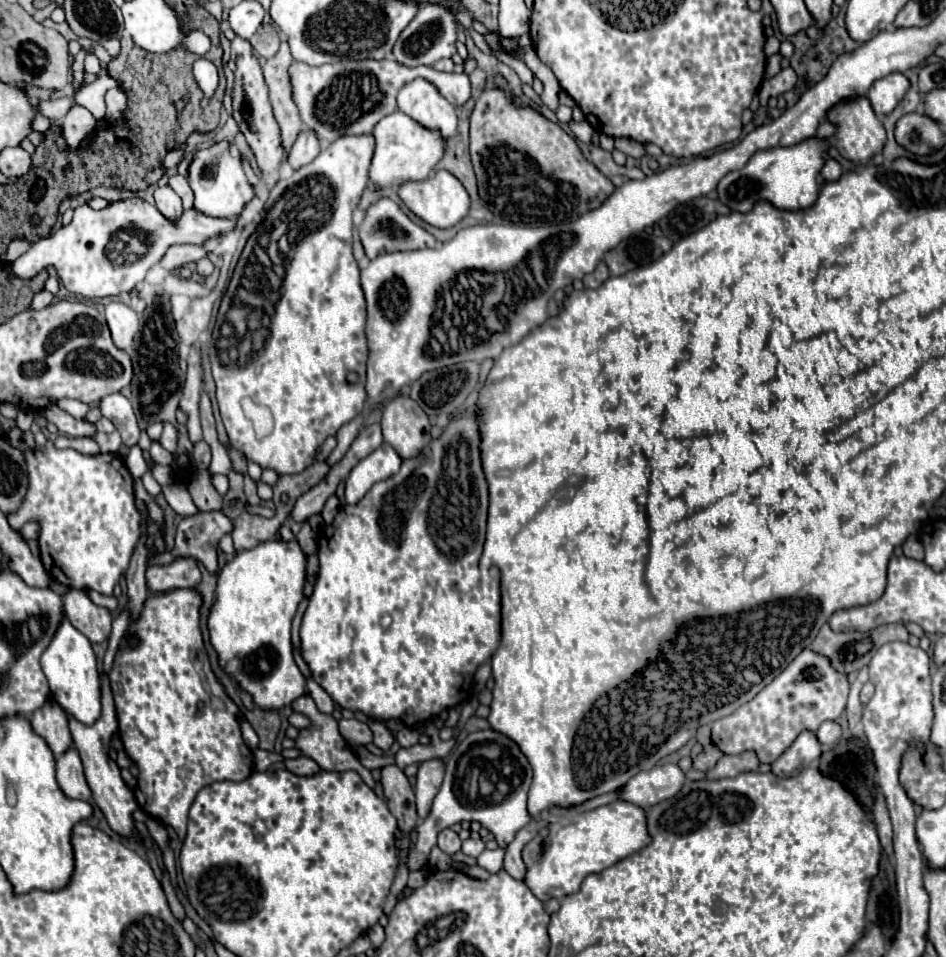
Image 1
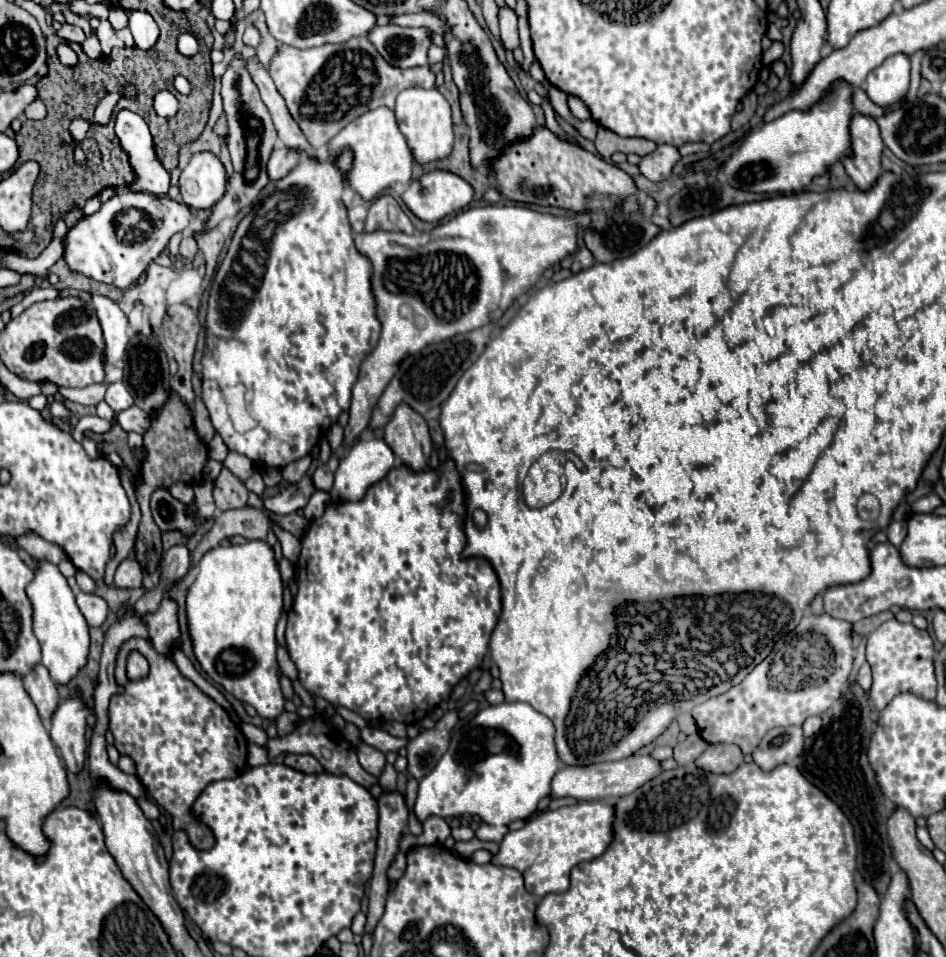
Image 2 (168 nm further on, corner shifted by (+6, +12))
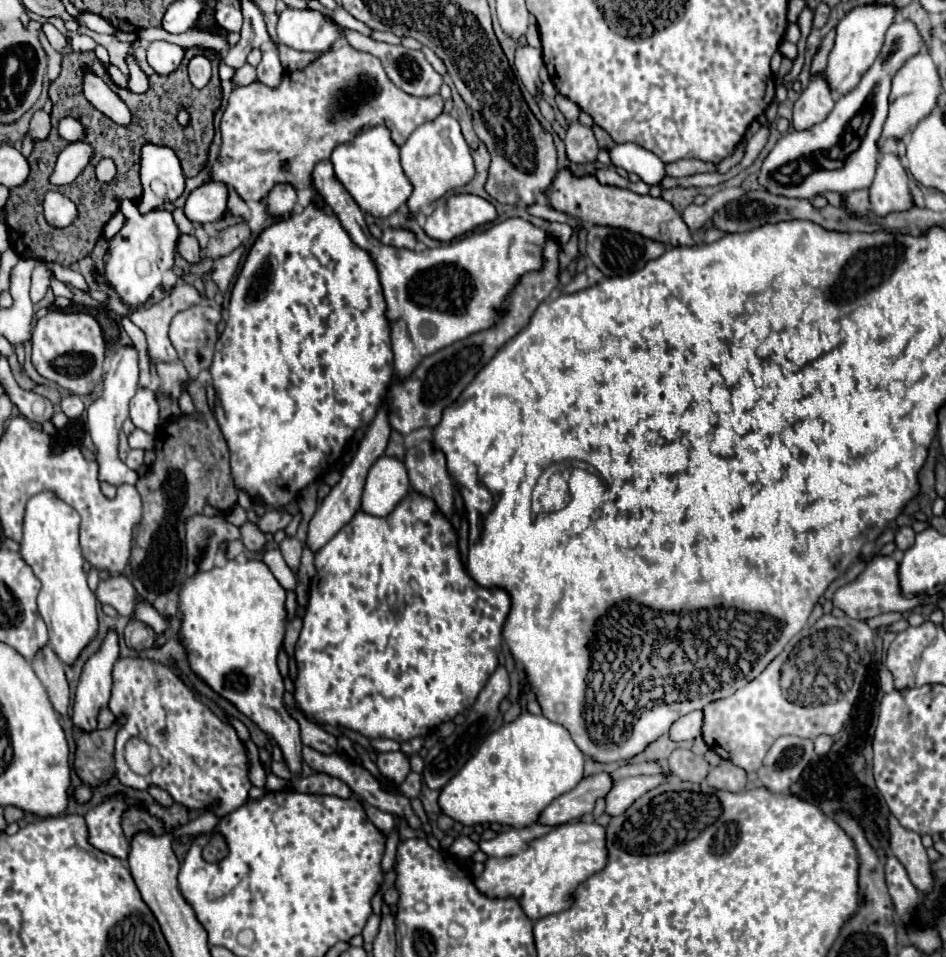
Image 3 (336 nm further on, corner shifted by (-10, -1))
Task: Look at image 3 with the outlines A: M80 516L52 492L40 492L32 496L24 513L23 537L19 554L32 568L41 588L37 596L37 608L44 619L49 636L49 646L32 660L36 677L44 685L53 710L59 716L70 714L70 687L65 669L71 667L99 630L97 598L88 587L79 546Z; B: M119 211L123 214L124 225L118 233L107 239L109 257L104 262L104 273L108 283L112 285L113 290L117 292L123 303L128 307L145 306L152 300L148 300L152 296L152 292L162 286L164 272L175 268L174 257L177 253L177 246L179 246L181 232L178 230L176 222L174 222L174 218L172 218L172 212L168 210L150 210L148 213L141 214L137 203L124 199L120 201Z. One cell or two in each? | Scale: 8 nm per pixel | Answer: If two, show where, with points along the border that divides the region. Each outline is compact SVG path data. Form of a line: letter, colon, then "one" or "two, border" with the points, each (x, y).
A: two, border (49, 644), (51, 650), (66, 667)
B: one

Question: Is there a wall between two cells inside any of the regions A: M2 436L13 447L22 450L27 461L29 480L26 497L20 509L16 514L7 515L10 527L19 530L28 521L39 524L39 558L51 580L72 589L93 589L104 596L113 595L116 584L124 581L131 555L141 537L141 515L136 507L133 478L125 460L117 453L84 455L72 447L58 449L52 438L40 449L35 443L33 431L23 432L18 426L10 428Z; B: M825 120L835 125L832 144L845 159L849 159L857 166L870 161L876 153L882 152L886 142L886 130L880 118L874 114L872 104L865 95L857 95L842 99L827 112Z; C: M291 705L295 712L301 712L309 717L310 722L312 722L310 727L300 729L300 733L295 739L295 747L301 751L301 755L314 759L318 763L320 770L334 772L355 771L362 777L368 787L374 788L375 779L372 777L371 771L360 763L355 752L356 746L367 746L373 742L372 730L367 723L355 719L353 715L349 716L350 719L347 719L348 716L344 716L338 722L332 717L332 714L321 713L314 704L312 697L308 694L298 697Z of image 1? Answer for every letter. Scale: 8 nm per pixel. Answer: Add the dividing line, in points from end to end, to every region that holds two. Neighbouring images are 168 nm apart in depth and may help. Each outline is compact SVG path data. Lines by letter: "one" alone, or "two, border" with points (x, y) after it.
A: one
B: one
C: two, border (339, 722), (338, 732), (354, 747)

